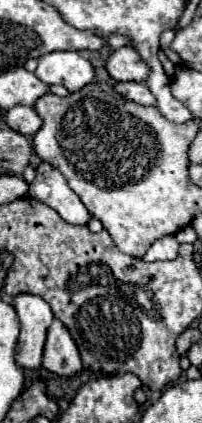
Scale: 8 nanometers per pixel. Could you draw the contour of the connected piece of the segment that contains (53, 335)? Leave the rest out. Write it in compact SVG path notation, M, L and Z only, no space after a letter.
M54 320L48 328L48 338L44 346L42 366L62 378L70 378L82 370L82 360L74 340L60 320Z

